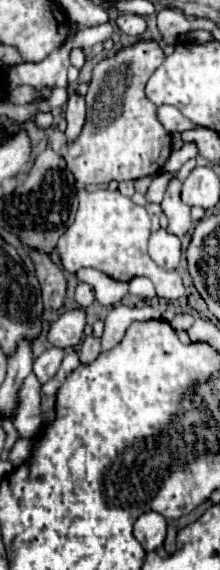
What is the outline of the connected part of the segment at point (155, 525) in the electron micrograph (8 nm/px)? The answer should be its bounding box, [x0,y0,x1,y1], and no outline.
[134,512,166,552]

